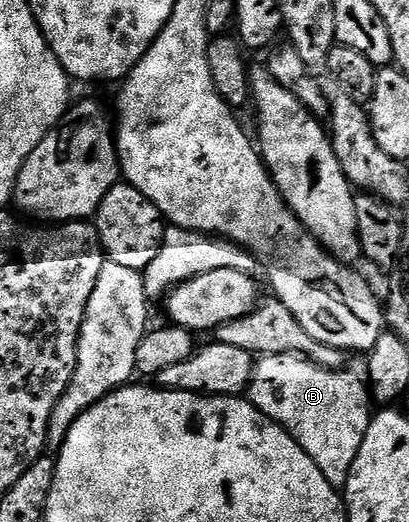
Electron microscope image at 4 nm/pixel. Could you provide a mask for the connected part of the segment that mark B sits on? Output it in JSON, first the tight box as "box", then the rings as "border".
{"box":[248,356,372,490],"border":[[[264,356],[255,363],[254,377],[250,379],[248,389],[250,403],[279,424],[300,445],[304,454],[308,454],[308,458],[320,466],[320,474],[324,474],[324,478],[328,478],[328,482],[339,490],[346,487],[352,462],[356,462],[356,454],[360,454],[360,442],[364,442],[364,434],[368,434],[372,419],[372,397],[367,381],[350,371],[330,372],[301,356]]]}

